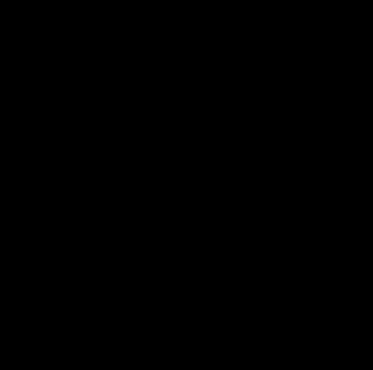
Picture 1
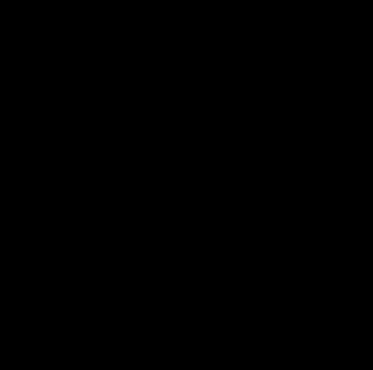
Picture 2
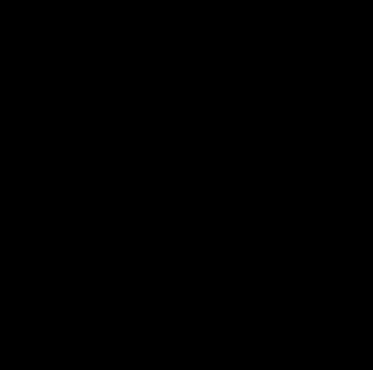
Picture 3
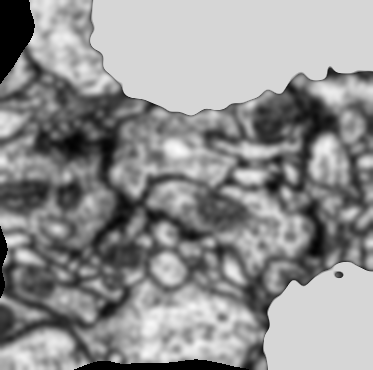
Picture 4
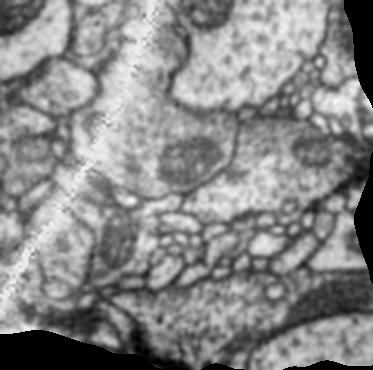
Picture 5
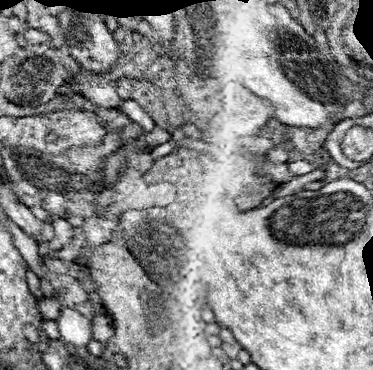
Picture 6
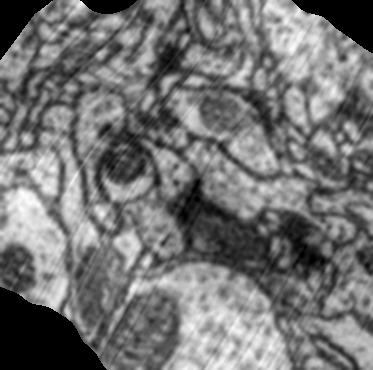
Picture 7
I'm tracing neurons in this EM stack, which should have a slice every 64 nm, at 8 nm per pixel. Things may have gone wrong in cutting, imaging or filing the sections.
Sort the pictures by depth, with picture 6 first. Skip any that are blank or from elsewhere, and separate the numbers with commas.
6, 5, 4, 7

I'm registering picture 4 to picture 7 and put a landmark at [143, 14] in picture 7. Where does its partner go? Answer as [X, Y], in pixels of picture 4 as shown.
[361, 256]

